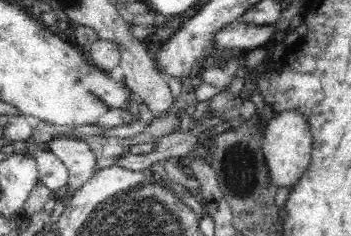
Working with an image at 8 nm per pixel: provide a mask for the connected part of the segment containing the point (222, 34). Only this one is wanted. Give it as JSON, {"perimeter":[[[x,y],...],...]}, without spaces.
{"perimeter":[[[239,20],[227,24],[214,35],[215,43],[228,50],[251,50],[265,47],[279,35],[274,25],[250,25]]]}

